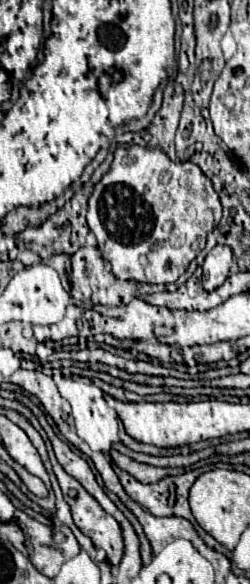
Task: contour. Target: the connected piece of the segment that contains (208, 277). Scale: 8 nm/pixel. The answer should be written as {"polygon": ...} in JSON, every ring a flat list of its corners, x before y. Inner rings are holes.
{"polygon":[[215,246,205,256,205,262,203,262,203,288,207,292,219,288,227,280,231,260,233,260,233,252,229,250,229,246]]}

